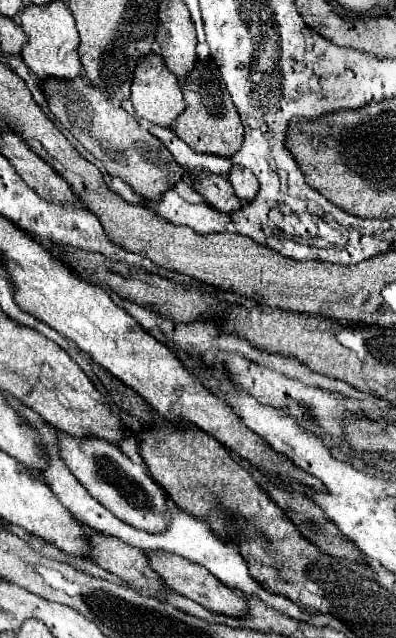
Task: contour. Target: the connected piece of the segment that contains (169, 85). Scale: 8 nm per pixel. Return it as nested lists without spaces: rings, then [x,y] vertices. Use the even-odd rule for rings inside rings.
[[[156,53],[142,55],[142,59],[138,59],[138,67],[134,69],[130,99],[132,99],[136,115],[140,115],[142,119],[146,119],[150,123],[162,125],[162,127],[172,127],[174,119],[184,111],[184,97],[180,91],[180,81],[166,67],[164,59]]]

